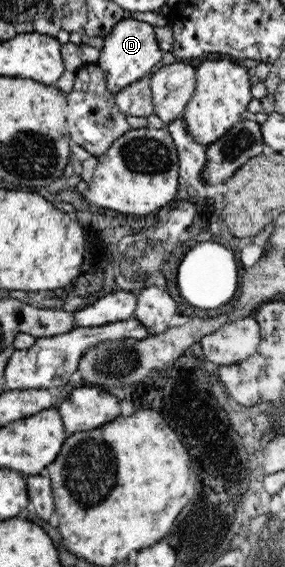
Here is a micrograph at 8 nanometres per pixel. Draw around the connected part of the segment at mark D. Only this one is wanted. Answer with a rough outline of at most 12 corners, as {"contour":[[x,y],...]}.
{"contour":[[129,17],[97,63],[115,95],[163,59],[154,25]]}

